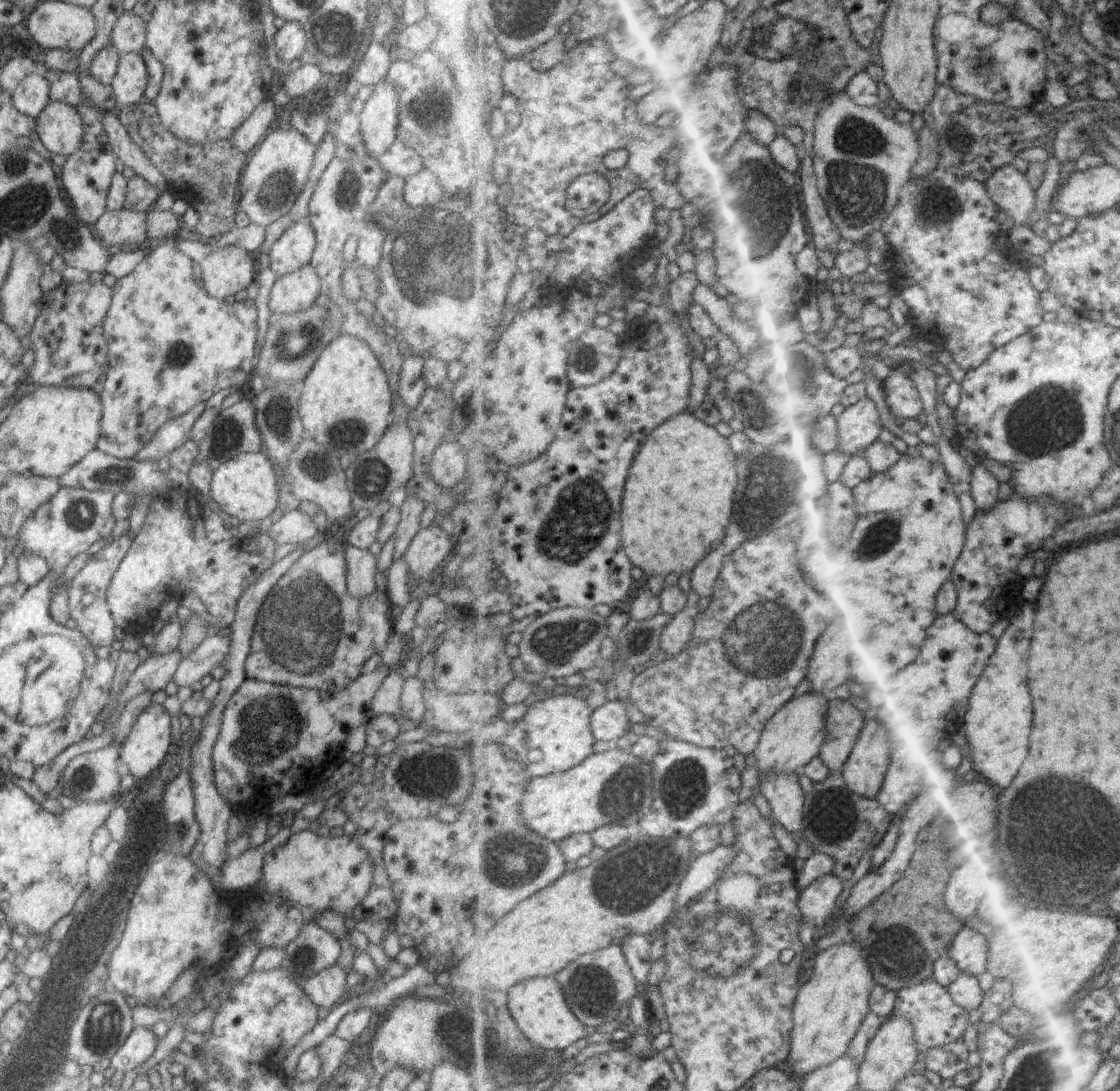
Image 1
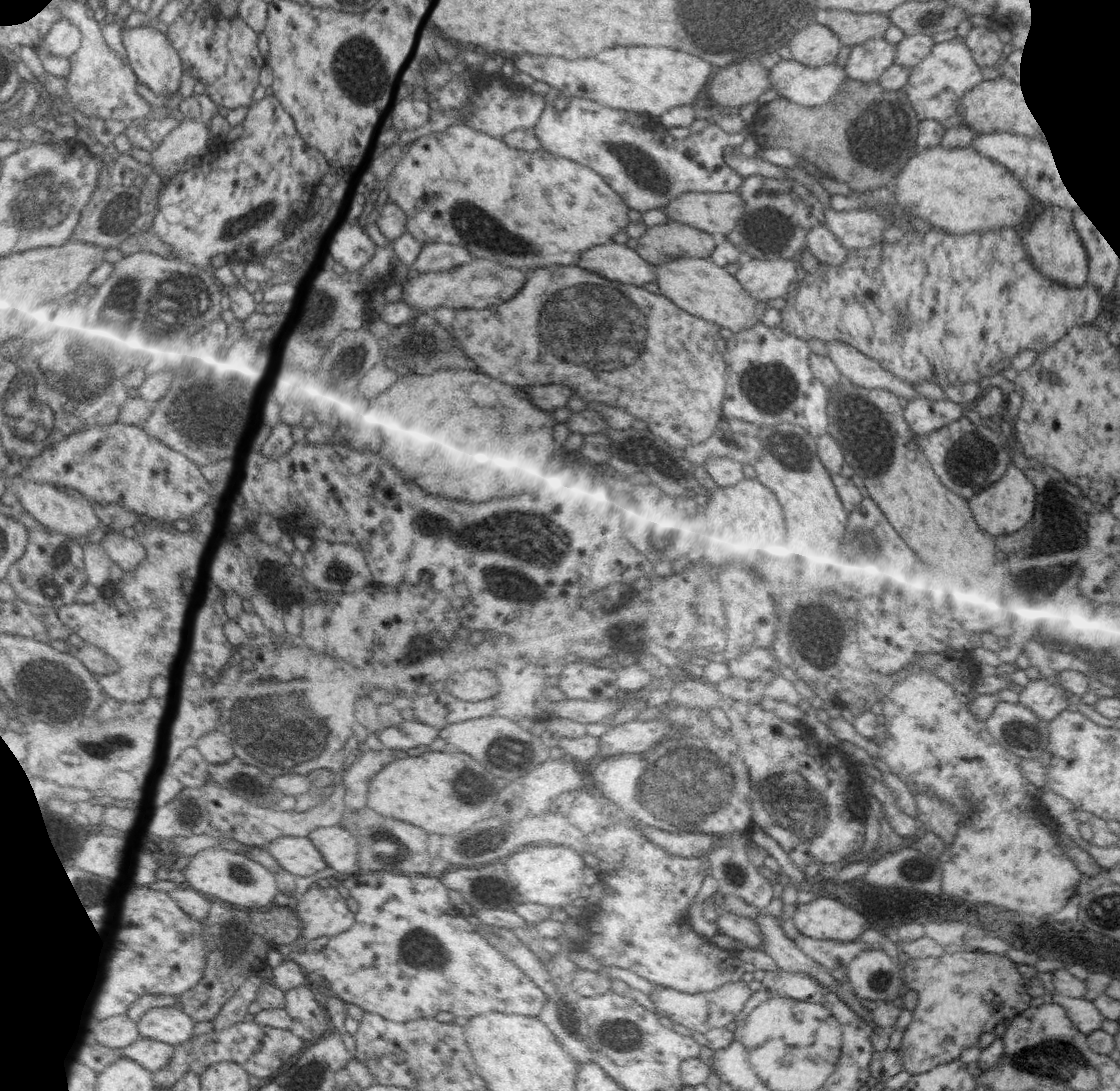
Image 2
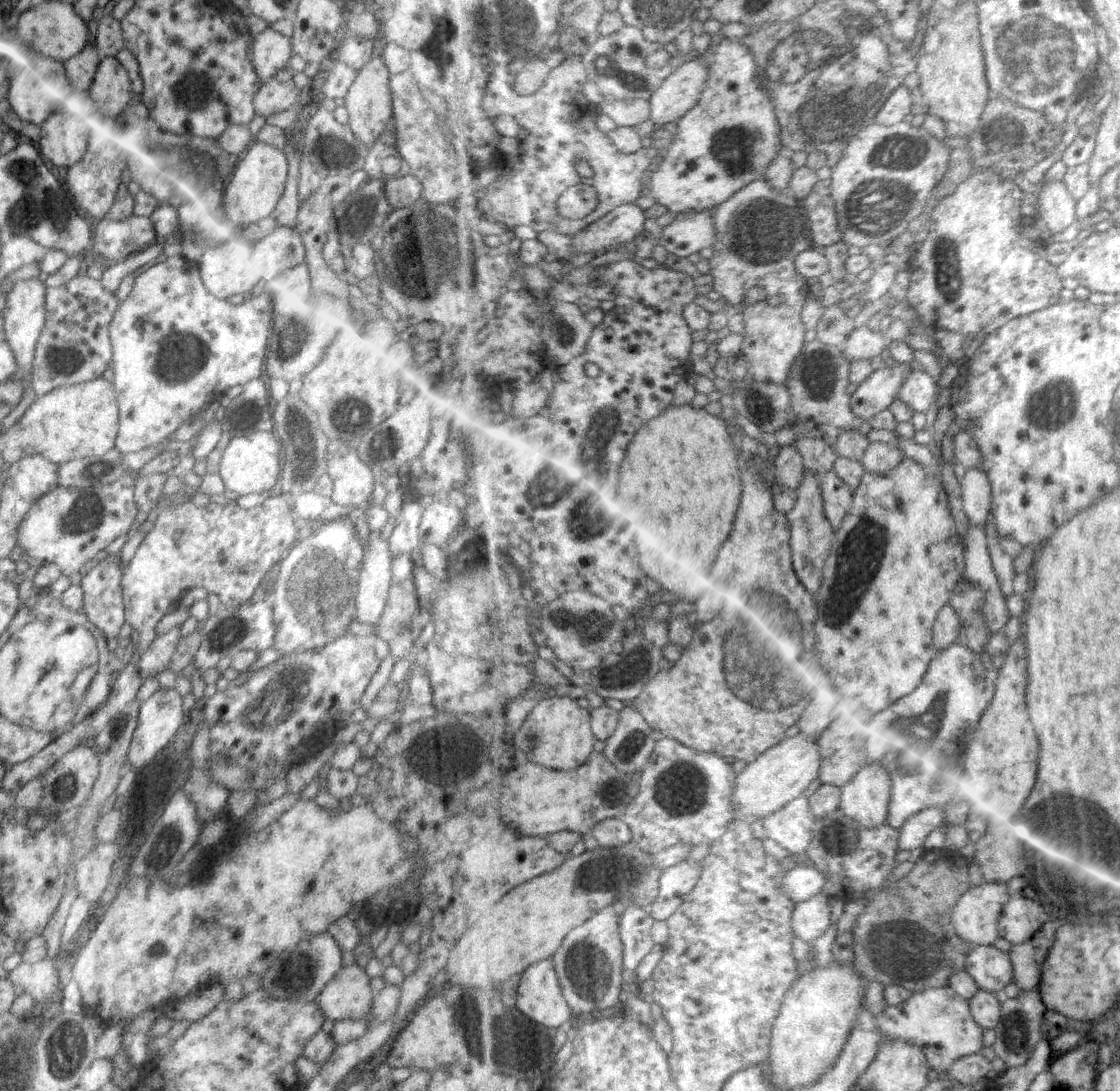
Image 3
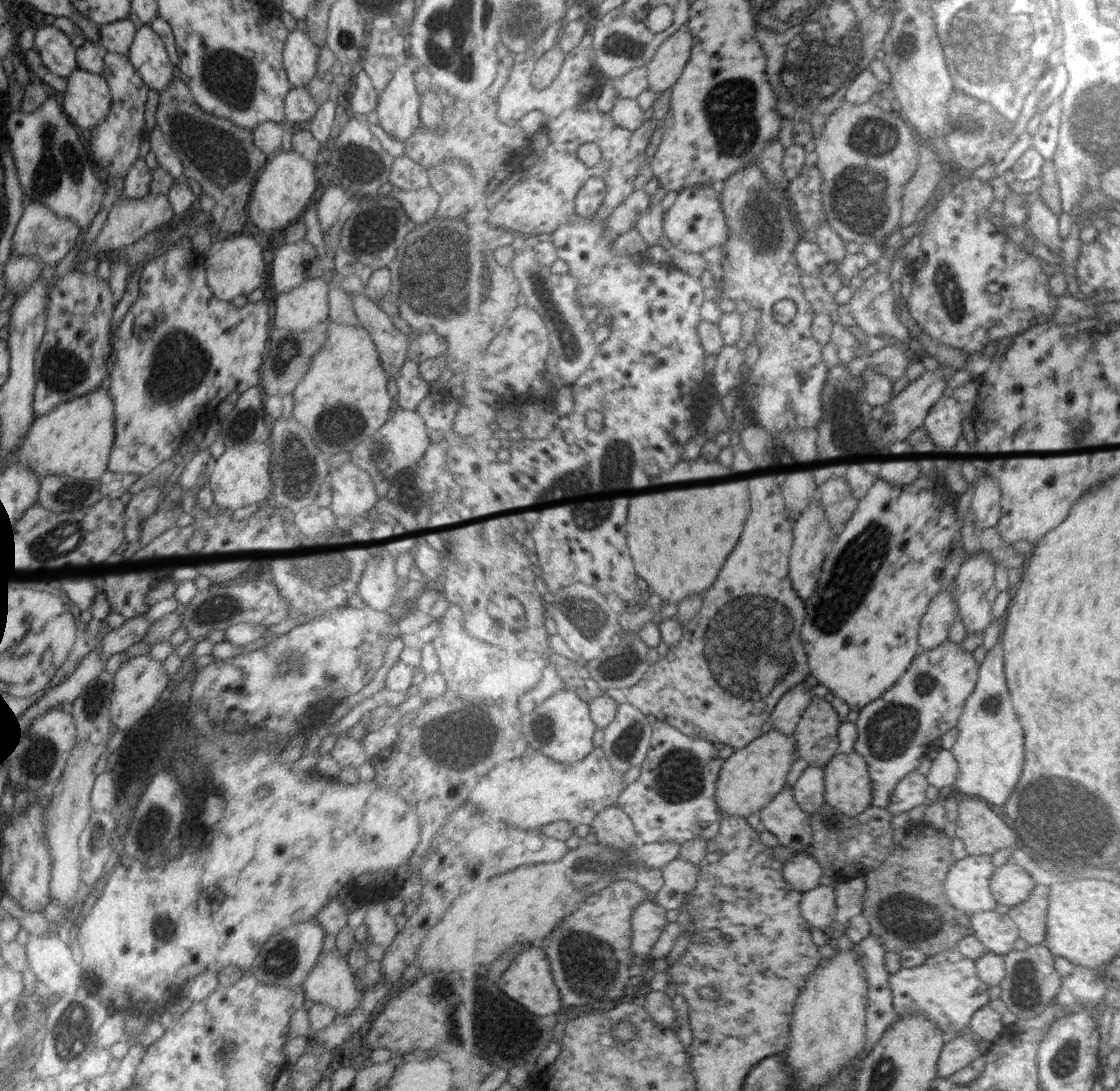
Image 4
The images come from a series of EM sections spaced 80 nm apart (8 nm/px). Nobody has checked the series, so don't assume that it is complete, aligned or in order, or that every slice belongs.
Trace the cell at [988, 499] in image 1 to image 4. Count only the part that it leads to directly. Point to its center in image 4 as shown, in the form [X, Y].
[989, 503]

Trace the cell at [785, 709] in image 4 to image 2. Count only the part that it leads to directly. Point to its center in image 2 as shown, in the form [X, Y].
[621, 262]

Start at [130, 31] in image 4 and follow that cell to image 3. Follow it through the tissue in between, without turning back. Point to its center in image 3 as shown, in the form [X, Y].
[81, 69]

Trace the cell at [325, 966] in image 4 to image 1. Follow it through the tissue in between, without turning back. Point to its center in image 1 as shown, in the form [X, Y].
[328, 987]

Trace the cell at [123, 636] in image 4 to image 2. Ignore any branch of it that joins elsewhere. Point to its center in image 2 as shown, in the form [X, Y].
[746, 931]

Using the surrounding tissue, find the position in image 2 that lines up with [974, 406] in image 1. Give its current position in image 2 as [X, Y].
[356, 146]

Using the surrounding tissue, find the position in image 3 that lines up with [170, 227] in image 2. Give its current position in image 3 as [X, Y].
[969, 186]

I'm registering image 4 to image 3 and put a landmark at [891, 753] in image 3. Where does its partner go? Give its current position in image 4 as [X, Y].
[867, 737]

